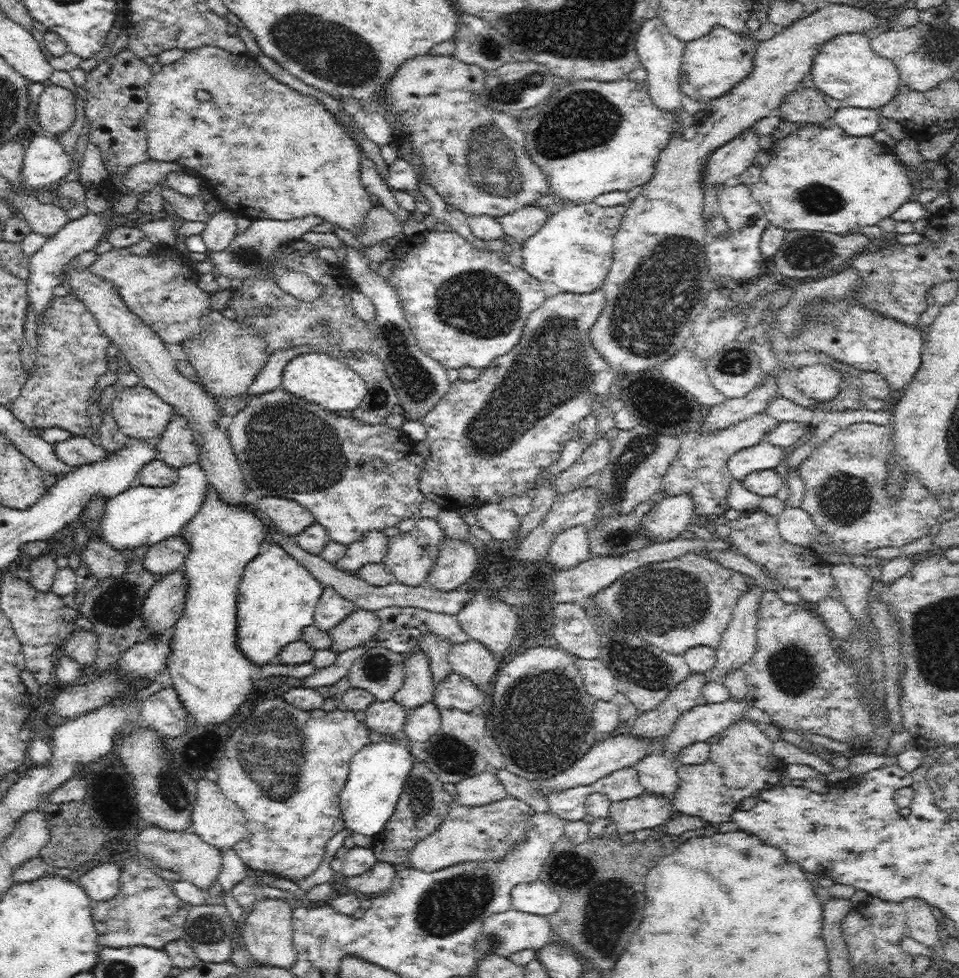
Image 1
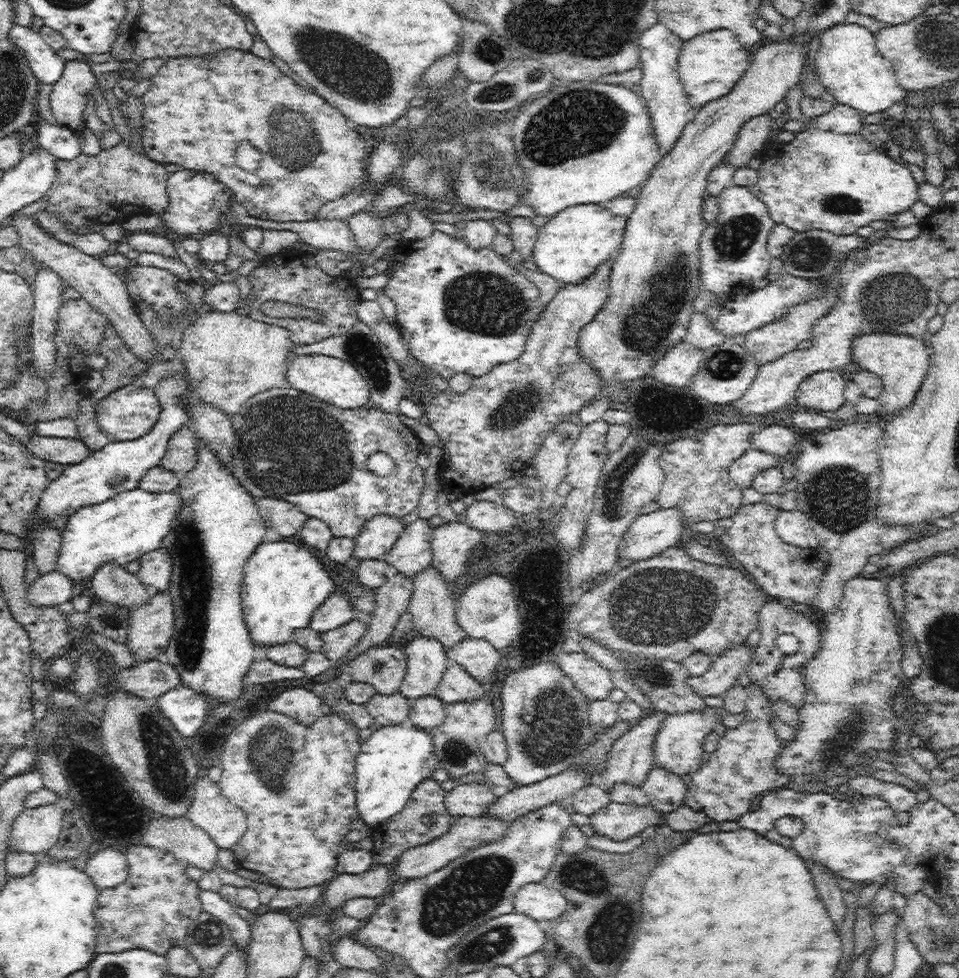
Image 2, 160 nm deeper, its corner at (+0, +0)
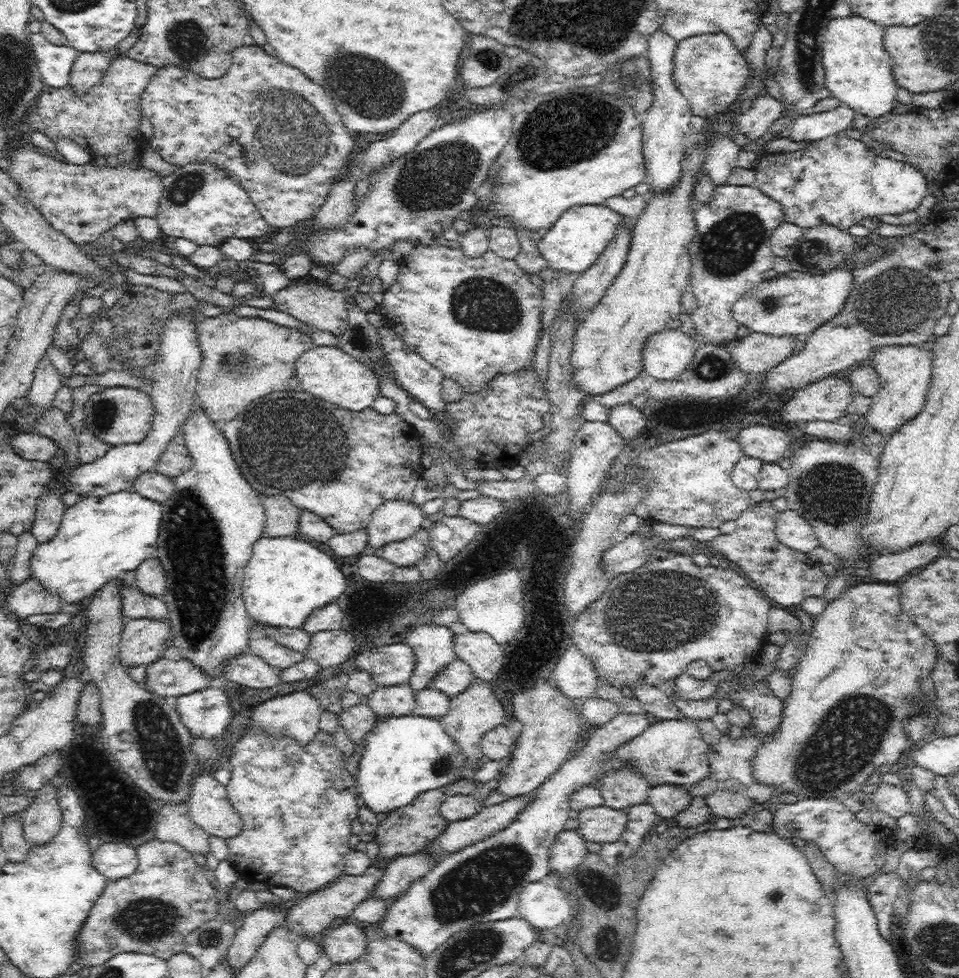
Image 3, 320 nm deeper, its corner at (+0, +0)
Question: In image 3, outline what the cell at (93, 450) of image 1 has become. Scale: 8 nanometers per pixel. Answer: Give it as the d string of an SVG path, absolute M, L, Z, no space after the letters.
M36 432L19 433L11 438L11 445L16 454L25 459L49 462L53 456L64 456L59 444L56 444L51 438Z

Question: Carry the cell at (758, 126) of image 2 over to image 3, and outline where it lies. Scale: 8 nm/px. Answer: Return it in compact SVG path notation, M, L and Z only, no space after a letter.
M769 93L757 96L748 111L739 112L736 116L735 132L745 134L751 140L757 140L769 130L783 110L783 102Z

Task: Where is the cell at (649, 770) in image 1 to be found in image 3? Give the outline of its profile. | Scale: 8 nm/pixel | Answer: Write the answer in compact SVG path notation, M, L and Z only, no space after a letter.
M658 784L650 787L647 802L658 817L672 818L690 806L691 796L685 785Z

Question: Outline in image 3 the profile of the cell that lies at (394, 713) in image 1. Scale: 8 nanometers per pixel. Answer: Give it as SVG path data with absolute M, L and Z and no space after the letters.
M410 683L378 687L368 697L367 704L380 719L411 715L416 705Z

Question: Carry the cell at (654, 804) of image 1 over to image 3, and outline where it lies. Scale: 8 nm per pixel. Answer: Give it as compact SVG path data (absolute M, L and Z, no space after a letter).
M602 805L579 810L577 832L586 840L595 843L614 843L626 832L628 822L624 810Z

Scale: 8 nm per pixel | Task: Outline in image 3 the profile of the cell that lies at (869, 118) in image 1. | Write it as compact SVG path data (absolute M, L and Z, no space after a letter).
M840 104L834 110L806 115L797 115L789 136L796 142L816 141L832 135L843 134L850 129L854 120L854 110Z

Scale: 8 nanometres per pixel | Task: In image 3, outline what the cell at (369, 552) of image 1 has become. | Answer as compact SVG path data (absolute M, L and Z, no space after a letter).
M388 500L371 514L368 526L368 551L377 553L382 545L404 540L422 528L424 511L411 501Z

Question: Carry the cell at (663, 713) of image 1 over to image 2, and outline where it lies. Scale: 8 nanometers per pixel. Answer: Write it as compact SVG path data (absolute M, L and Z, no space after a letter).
M664 712L644 713L640 719L637 719L631 730L624 736L620 736L613 744L613 748L608 752L609 758L606 761L604 772L601 772L604 779L603 786L608 791L614 784L635 784L642 786L653 767L657 766L654 756L654 740L662 722L668 714Z

